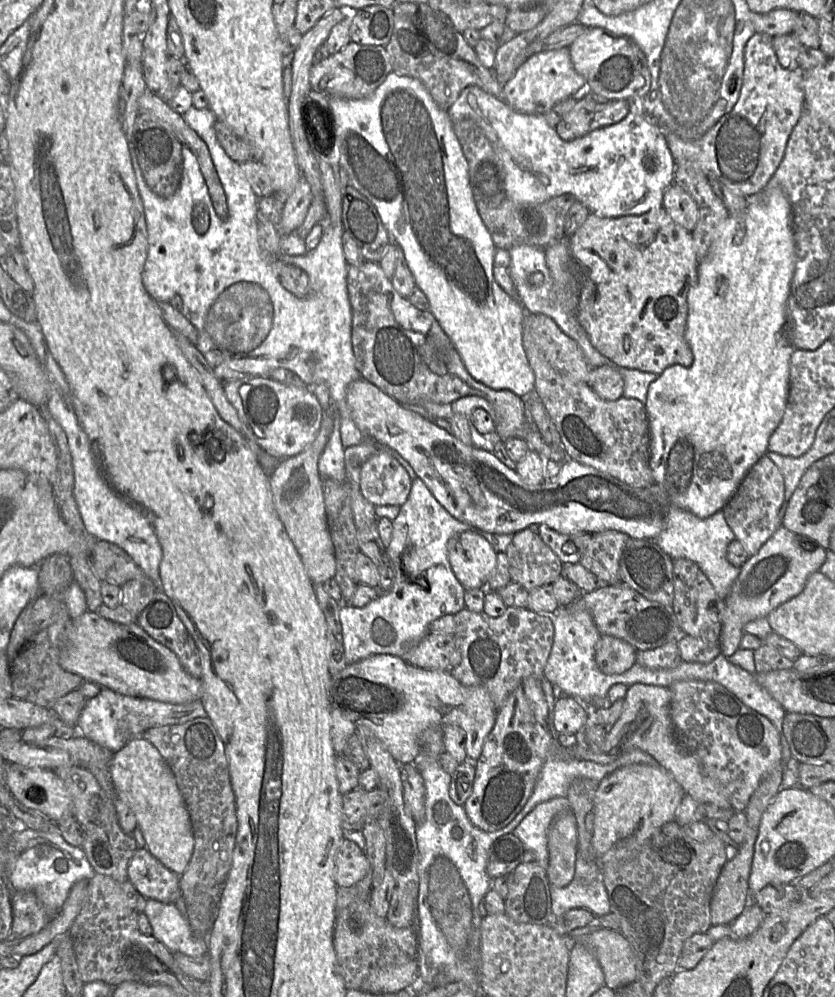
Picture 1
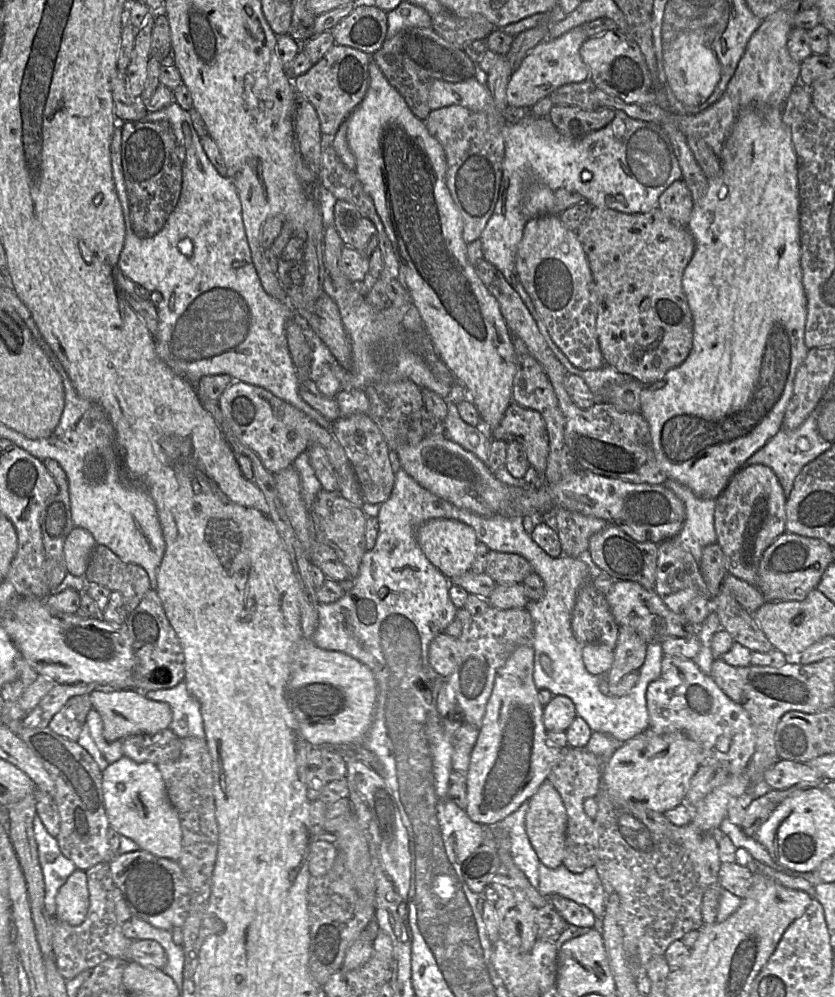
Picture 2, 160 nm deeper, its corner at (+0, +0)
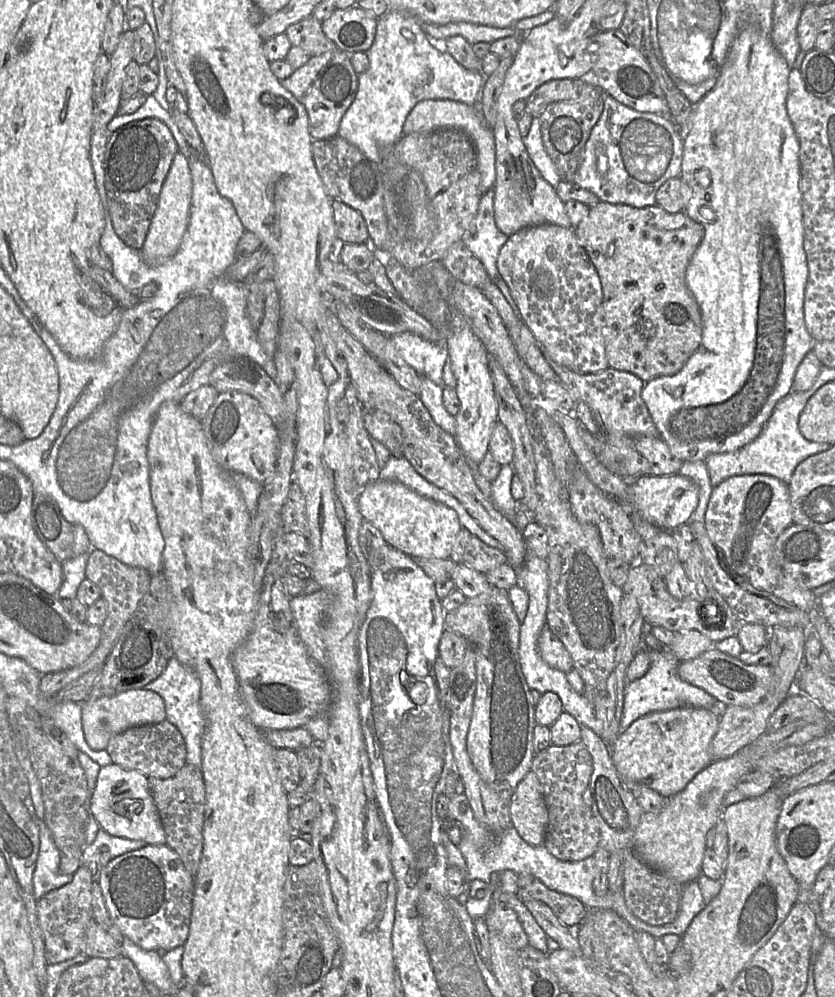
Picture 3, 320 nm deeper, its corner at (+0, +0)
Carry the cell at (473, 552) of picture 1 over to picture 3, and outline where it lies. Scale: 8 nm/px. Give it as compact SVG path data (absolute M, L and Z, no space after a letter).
M378 479L368 483L360 489L357 503L363 517L379 529L387 544L414 559L448 559L462 529L452 508L397 481Z

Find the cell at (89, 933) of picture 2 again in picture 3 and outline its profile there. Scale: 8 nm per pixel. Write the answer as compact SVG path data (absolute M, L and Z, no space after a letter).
M81 864L69 884L51 890L37 900L38 922L43 932L48 964L61 963L82 953L86 928L89 921L93 919L93 882L92 872L87 866Z

